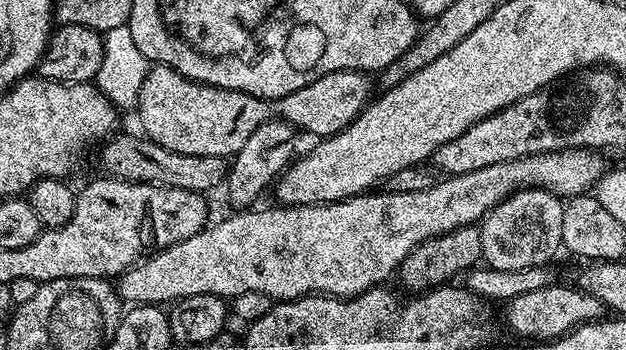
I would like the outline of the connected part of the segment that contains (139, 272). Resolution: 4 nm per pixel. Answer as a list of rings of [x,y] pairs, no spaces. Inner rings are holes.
[[[561,150],[558,154],[528,154],[524,158],[490,164],[486,168],[478,168],[474,172],[453,174],[445,177],[443,179],[445,182],[440,182],[440,180],[433,181],[432,186],[422,192],[402,192],[401,194],[365,192],[356,195],[355,198],[345,198],[343,202],[325,202],[319,206],[280,206],[279,208],[275,208],[276,210],[248,208],[243,212],[232,212],[229,218],[224,218],[221,222],[213,221],[194,236],[190,236],[173,246],[168,246],[164,250],[154,252],[137,262],[129,270],[125,270],[118,278],[118,293],[121,299],[128,304],[171,304],[180,298],[198,296],[199,294],[217,294],[222,299],[231,300],[237,298],[242,292],[266,292],[266,296],[270,296],[274,300],[304,298],[307,294],[326,294],[329,298],[356,298],[362,292],[371,290],[373,286],[387,283],[387,278],[391,274],[393,277],[399,271],[400,265],[404,263],[406,256],[415,246],[422,244],[427,238],[433,238],[434,236],[445,234],[451,230],[457,230],[463,226],[476,226],[499,202],[506,200],[516,190],[532,187],[534,189],[548,190],[550,193],[559,196],[580,196],[585,192],[591,191],[600,177],[606,173],[604,158],[605,155],[603,153],[595,150]]]

